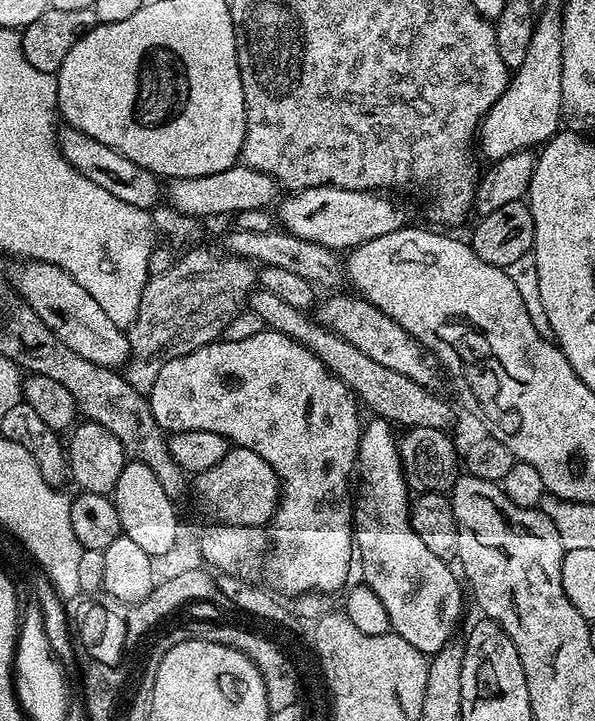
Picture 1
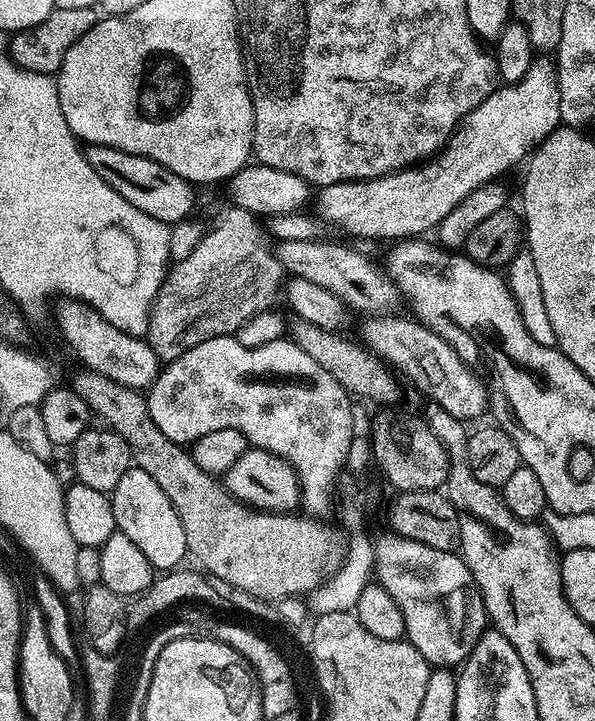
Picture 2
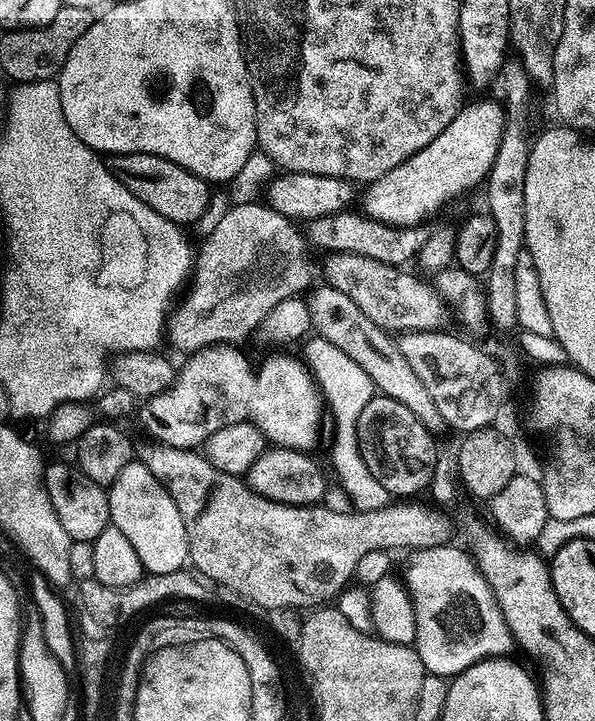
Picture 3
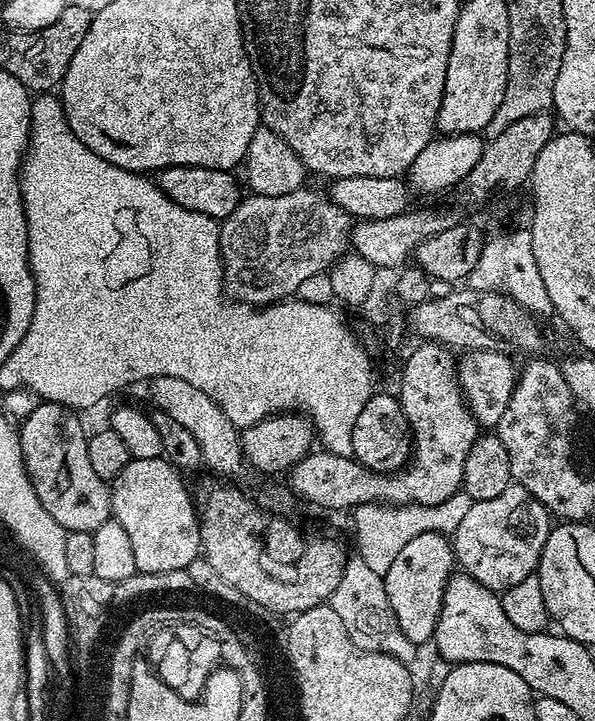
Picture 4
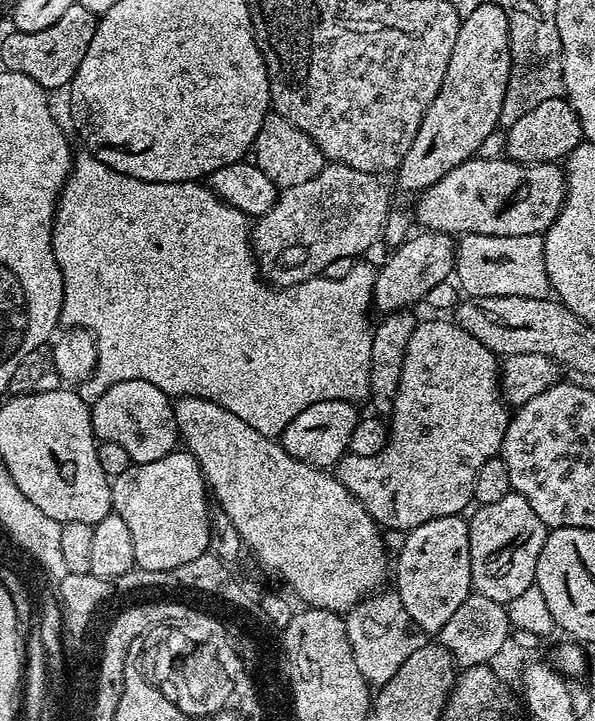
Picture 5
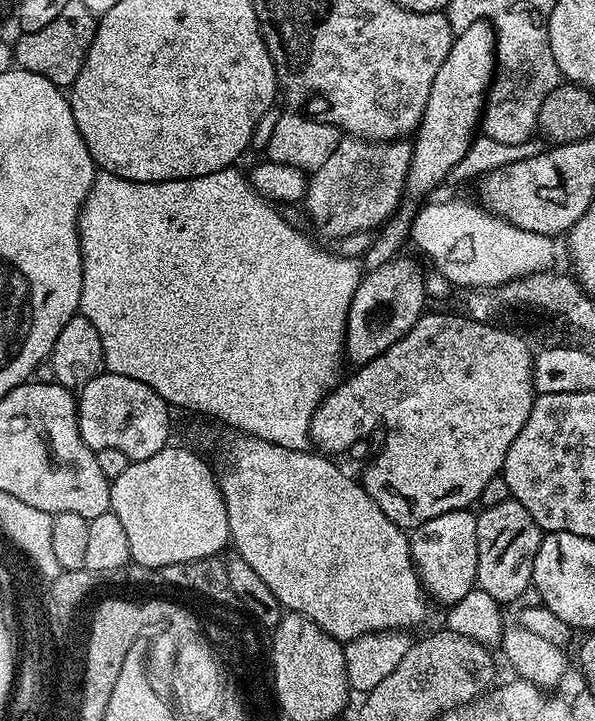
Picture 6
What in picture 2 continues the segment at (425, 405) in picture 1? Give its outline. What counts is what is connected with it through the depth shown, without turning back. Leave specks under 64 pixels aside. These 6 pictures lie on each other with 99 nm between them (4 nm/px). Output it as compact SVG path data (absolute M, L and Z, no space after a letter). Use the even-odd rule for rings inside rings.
M297 321L296 326L291 327L290 338L295 342L300 349L306 351L306 354L310 358L314 359L318 365L322 366L335 380L345 388L345 391L368 398L374 402L378 402L380 406L392 406L397 402L395 401L398 396L398 386L396 380L390 373L386 372L387 367L385 363L375 354L369 351L367 347L361 346L361 348L354 344L350 340L342 338L337 331L324 331L322 328L306 323L303 321Z

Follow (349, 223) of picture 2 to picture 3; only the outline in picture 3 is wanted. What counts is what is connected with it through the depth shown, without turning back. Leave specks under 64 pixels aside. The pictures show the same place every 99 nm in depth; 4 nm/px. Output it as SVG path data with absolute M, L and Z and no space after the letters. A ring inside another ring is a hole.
M480 100L477 104L465 103L460 113L450 122L450 126L446 126L446 130L442 130L442 134L438 134L438 138L434 138L430 146L422 146L422 150L406 158L402 166L394 166L394 170L382 174L382 178L367 185L368 193L364 196L363 211L387 224L398 226L418 224L427 221L429 219L427 216L434 215L443 204L458 199L475 184L483 185L491 167L494 166L495 155L498 154L498 146L502 142L504 114L503 107L497 101L496 104L492 100Z

